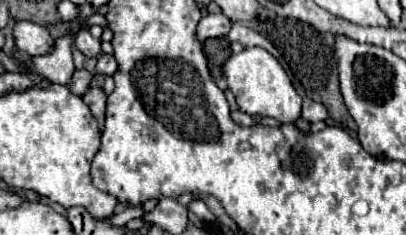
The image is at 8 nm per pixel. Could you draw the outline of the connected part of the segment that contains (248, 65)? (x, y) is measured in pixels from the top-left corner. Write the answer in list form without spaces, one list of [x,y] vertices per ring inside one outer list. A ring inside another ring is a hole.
[[[238,22],[232,24],[230,32],[226,34],[226,40],[240,42],[242,46],[260,46],[260,48],[243,47],[240,54],[231,52],[230,58],[224,64],[224,76],[226,76],[228,88],[236,96],[240,110],[250,116],[270,116],[270,118],[276,118],[278,122],[296,122],[300,118],[302,98],[298,96],[288,74],[276,60],[278,50],[262,34],[258,34],[252,28],[246,28],[244,24],[238,24]]]

